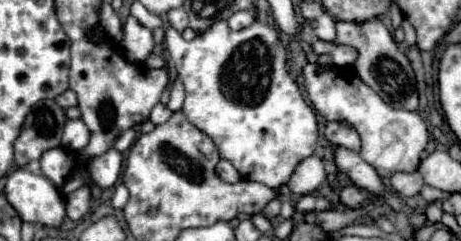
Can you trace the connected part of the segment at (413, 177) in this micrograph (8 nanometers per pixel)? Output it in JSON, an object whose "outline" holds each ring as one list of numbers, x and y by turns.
{"outline":[[414,171,414,173,394,173,390,177,390,185,398,195,414,197,420,191,420,187,424,185,424,181,422,181,418,171]]}

